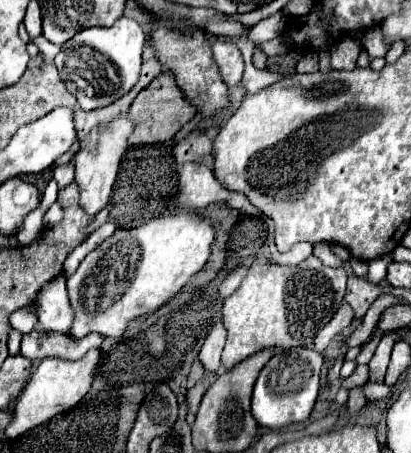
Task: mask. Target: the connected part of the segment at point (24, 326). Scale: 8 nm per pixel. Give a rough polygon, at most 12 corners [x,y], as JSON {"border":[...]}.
{"border":[[32,307],[10,315],[10,327],[22,335],[34,329],[38,317]]}

